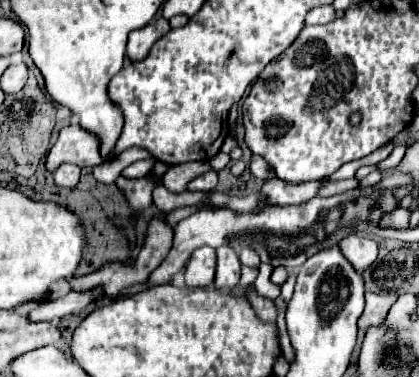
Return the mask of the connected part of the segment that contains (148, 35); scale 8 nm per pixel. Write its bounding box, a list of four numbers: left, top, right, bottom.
[126,16,170,62]

